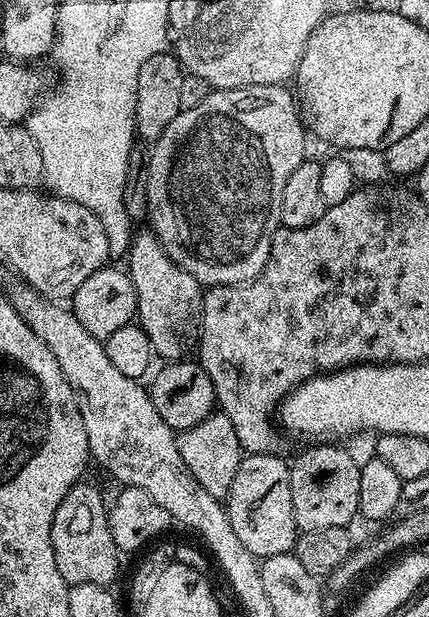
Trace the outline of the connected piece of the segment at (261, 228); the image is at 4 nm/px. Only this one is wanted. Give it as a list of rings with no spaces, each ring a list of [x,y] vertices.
[[[267,84],[266,86],[246,86],[245,88],[221,88],[219,90],[209,91],[206,98],[202,99],[202,102],[198,106],[195,106],[192,110],[180,111],[174,118],[174,122],[170,122],[170,126],[166,126],[166,130],[161,136],[154,141],[151,145],[152,153],[149,151],[146,156],[146,183],[148,185],[148,215],[147,219],[152,220],[150,225],[151,231],[155,233],[158,242],[163,246],[166,254],[170,259],[174,261],[182,270],[186,270],[186,273],[190,274],[197,280],[201,286],[215,286],[218,284],[247,284],[248,281],[253,280],[258,273],[266,266],[268,261],[268,255],[270,254],[270,246],[272,245],[272,239],[276,233],[277,228],[281,227],[280,222],[280,207],[282,206],[282,190],[286,186],[286,182],[290,178],[290,174],[294,174],[294,170],[298,170],[298,166],[303,164],[306,159],[306,153],[304,153],[304,128],[306,132],[306,124],[302,119],[301,109],[298,107],[298,100],[295,95],[292,96],[288,93],[289,89],[282,84]]]

